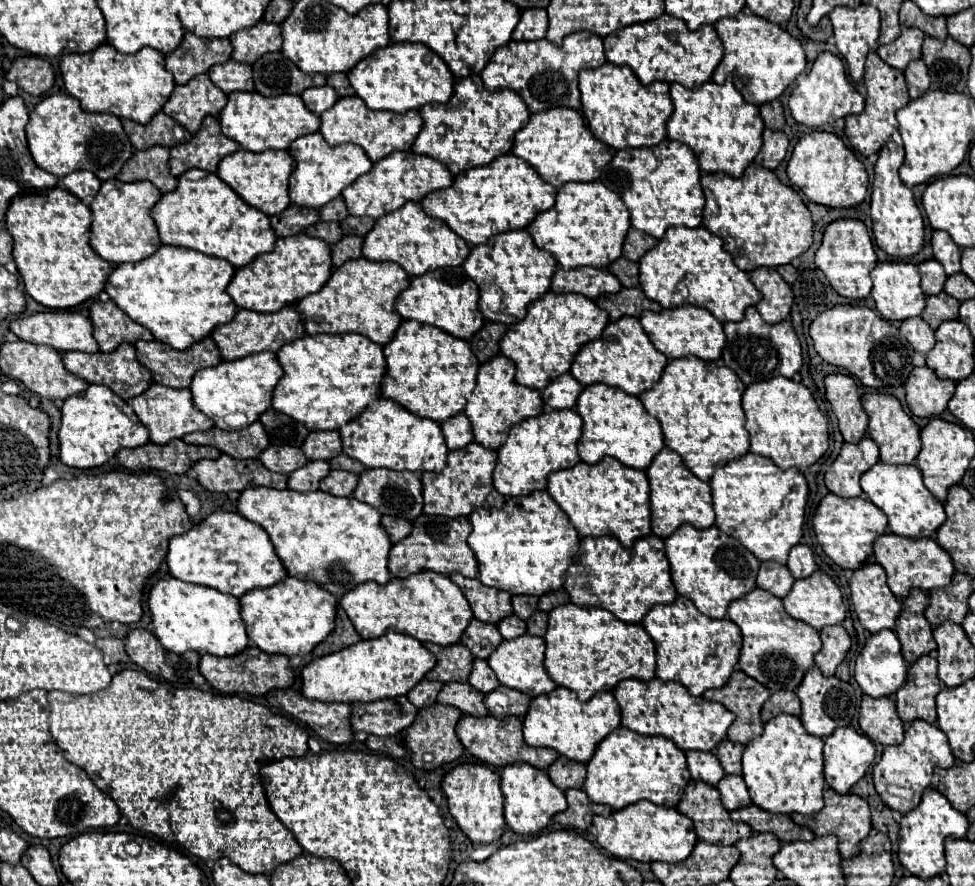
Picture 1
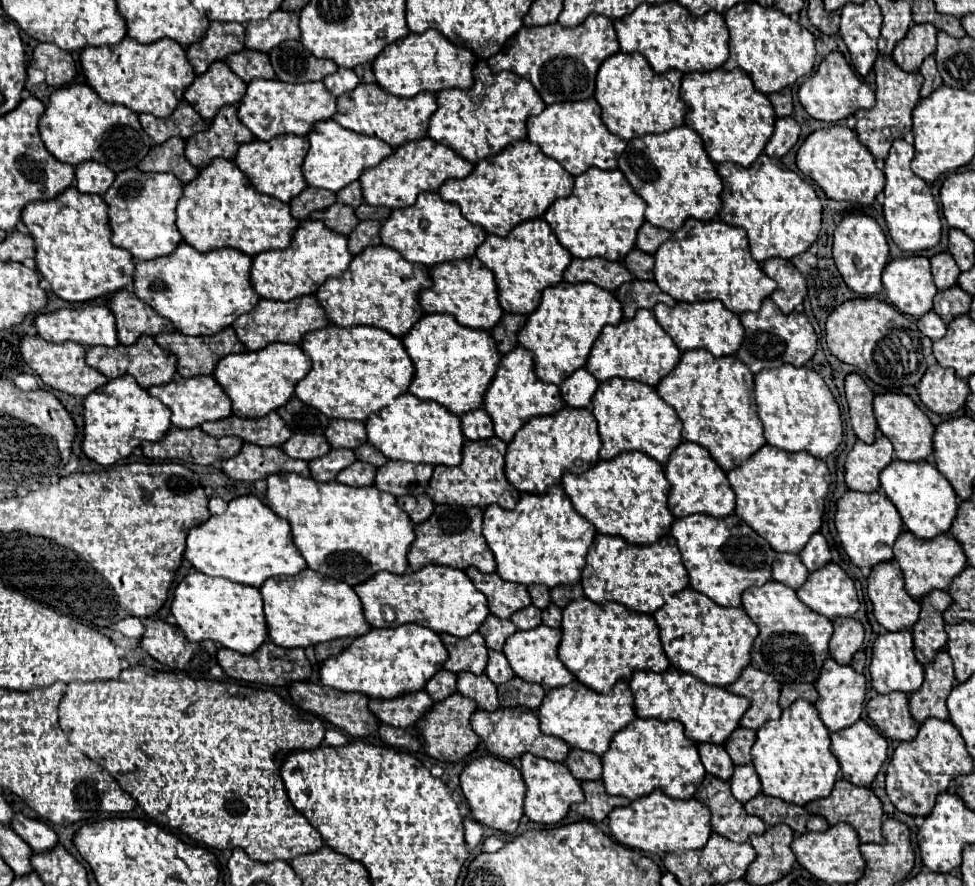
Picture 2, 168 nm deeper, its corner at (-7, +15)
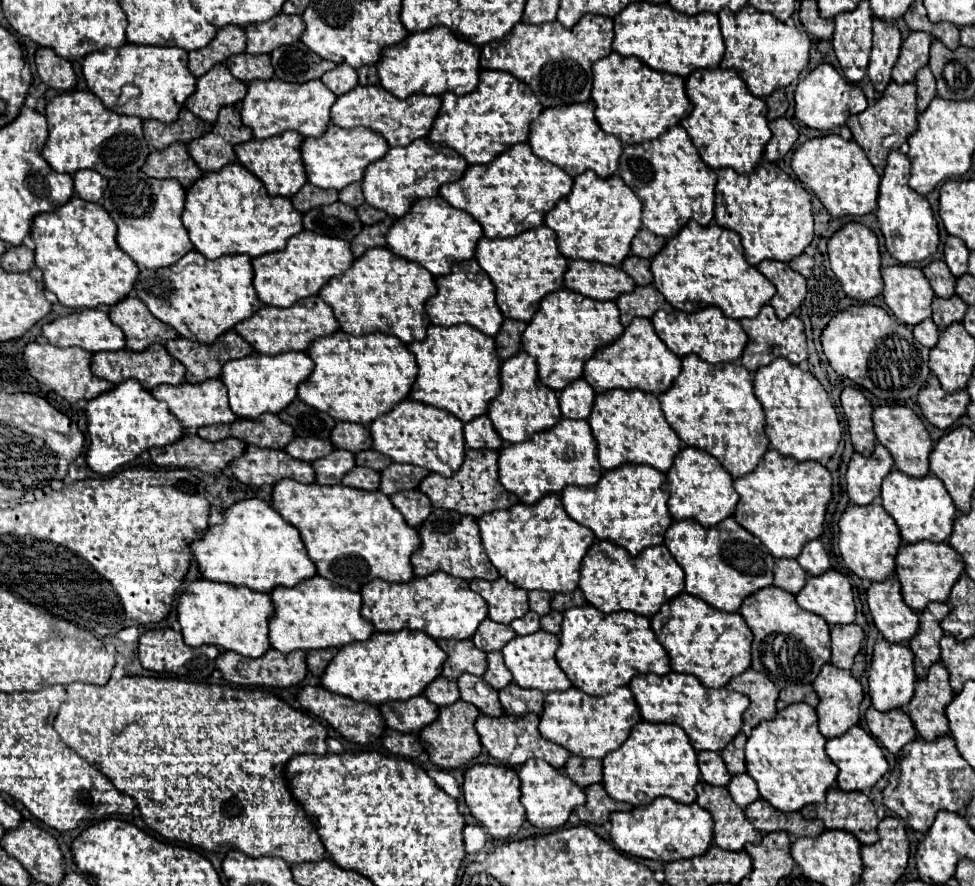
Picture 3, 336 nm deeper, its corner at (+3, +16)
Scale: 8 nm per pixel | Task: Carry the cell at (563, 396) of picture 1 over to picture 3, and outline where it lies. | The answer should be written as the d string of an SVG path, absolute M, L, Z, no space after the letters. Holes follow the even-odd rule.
M578 378L560 392L562 416L572 420L588 420L594 406L594 398L596 398L594 388L584 378Z

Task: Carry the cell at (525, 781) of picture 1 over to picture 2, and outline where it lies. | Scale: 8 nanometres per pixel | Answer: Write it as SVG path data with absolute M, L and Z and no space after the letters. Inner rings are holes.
M524 753L520 757L520 773L526 783L526 799L524 799L524 813L530 821L536 823L558 823L560 819L566 817L568 809L572 803L584 801L584 793L580 783L570 775L564 763L554 763L542 757L534 757L532 753Z

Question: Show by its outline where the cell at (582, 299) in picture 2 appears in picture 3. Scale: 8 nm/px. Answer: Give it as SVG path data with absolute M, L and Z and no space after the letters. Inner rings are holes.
M568 288L544 296L538 312L524 330L524 352L536 358L540 380L552 390L564 390L572 380L584 372L584 362L590 360L598 348L612 344L624 332L616 302L600 302Z

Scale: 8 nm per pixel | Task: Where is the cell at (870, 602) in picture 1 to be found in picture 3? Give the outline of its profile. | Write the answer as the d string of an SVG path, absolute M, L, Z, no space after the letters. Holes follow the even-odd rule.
M896 578L874 582L868 590L868 606L876 628L888 642L906 642L920 628L916 612L912 612L902 600L900 582Z

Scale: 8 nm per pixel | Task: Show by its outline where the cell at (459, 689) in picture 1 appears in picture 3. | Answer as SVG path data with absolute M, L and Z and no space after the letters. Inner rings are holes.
M464 674L458 678L458 686L460 686L460 698L468 704L474 704L482 714L496 718L504 714L504 708L498 700L498 692L490 688L482 678Z

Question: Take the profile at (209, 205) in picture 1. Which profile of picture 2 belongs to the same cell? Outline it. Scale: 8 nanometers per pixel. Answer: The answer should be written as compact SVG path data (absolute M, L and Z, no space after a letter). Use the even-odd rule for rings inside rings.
M212 159L200 169L198 177L184 185L184 193L176 207L176 227L184 241L198 251L210 251L218 247L234 247L254 257L262 251L286 249L290 245L292 231L298 221L290 217L288 203L282 203L270 195L256 193L246 175L230 159Z

